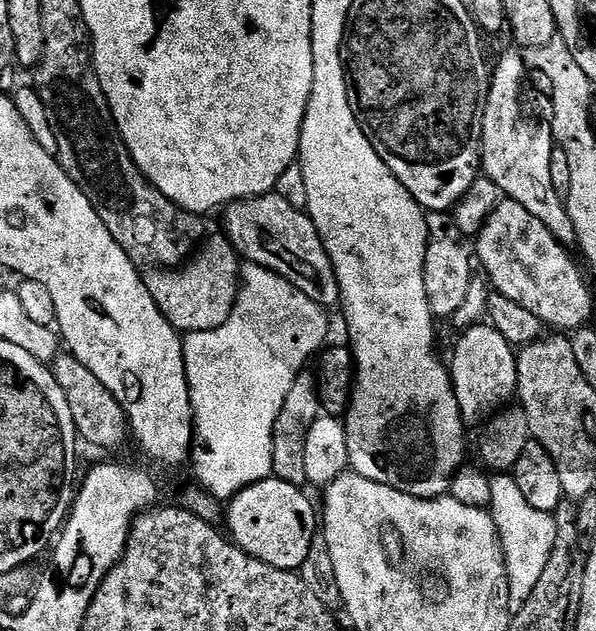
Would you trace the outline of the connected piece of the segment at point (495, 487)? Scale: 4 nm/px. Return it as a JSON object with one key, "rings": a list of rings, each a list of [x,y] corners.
{"rings":[[[497,473],[490,478],[490,515],[499,534],[507,574],[508,611],[515,614],[525,604],[534,586],[538,584],[538,574],[549,561],[550,550],[557,538],[556,518],[551,512],[535,510],[522,496],[522,490],[513,475]]]}

